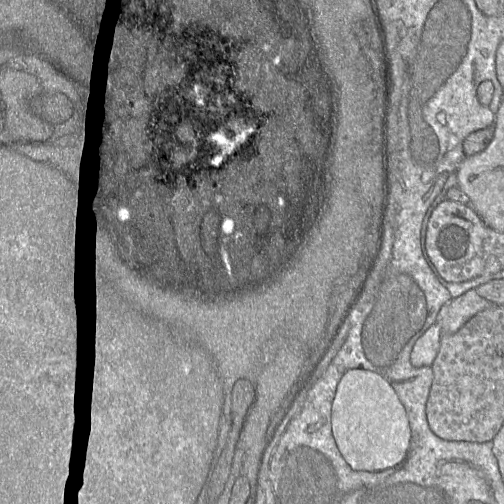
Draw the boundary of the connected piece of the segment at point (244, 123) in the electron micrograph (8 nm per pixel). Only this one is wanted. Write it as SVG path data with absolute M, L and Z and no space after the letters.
M231 114L219 124L204 129L204 155L213 168L247 148L257 131L258 122L247 114Z

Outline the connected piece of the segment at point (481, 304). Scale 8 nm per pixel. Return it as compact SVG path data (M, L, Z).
M471 289L442 305L437 313L436 323L442 335L452 334L477 313L497 306Z

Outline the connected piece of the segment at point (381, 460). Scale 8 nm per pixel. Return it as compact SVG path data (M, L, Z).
M348 370L340 379L331 409L331 427L339 452L356 471L382 471L401 464L409 451L411 430L404 406L377 373Z

